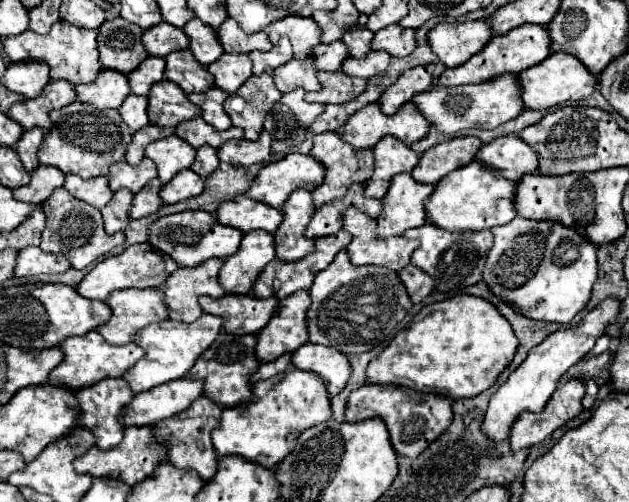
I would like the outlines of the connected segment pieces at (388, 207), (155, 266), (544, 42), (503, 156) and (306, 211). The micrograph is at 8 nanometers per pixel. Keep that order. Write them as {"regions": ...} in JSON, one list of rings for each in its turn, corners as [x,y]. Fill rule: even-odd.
{"regions":[[[[410,173],[392,177],[390,189],[384,195],[384,209],[376,219],[376,237],[402,235],[406,229],[426,223],[424,201],[432,195],[434,185],[422,185],[412,179]]],[[[148,243],[132,245],[132,247],[128,247],[124,253],[114,255],[114,257],[106,257],[104,261],[100,261],[100,263],[80,281],[80,285],[76,287],[76,291],[78,291],[82,297],[104,301],[104,299],[106,299],[112,291],[116,291],[116,289],[128,289],[128,287],[138,287],[138,289],[144,289],[144,287],[160,287],[176,267],[178,267],[178,265],[176,265],[174,259],[170,259],[166,253],[160,253],[158,249],[152,249]]],[[[522,25],[518,29],[512,29],[508,35],[496,35],[492,41],[474,57],[470,57],[464,65],[456,69],[446,69],[440,75],[440,85],[452,87],[452,85],[464,85],[464,83],[484,83],[490,81],[502,73],[512,73],[518,75],[524,69],[542,63],[550,55],[550,41],[548,41],[548,31],[540,25]]],[[[502,135],[488,145],[482,145],[476,153],[476,161],[514,183],[538,169],[536,153],[528,149],[518,135]]],[[[306,189],[294,191],[288,201],[284,201],[282,213],[284,221],[274,233],[276,257],[282,261],[298,261],[304,255],[312,253],[314,247],[314,239],[306,239],[302,235],[314,215],[312,193]]]]}

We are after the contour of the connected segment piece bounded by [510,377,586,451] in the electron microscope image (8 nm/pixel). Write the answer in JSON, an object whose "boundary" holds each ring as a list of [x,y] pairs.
{"boundary":[[[574,377],[562,383],[540,413],[524,411],[510,429],[510,445],[514,451],[532,447],[550,437],[566,421],[574,419],[582,411],[582,397],[586,389],[582,377]]]}

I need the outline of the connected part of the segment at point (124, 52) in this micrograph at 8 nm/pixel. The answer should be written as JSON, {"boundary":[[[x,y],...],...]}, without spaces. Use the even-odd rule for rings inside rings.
{"boundary":[[[116,17],[112,21],[102,23],[98,31],[102,67],[128,75],[140,65],[140,61],[148,57],[142,45],[144,31],[138,25],[132,25],[122,17]]]}

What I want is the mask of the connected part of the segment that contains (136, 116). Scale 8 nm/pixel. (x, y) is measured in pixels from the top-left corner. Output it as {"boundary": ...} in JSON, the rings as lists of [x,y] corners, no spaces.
{"boundary":[[[128,95],[124,99],[124,103],[120,105],[120,115],[124,119],[124,123],[132,129],[132,131],[138,131],[142,127],[146,127],[150,121],[148,121],[148,113],[146,113],[146,97],[140,97],[140,95]]]}

